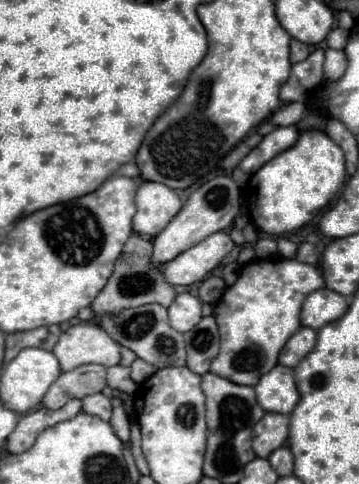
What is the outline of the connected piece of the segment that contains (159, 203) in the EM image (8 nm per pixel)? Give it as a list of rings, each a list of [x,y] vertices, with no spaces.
[[[143,182],[137,190],[137,214],[133,218],[133,228],[145,236],[157,236],[183,208],[179,196],[165,184]]]

